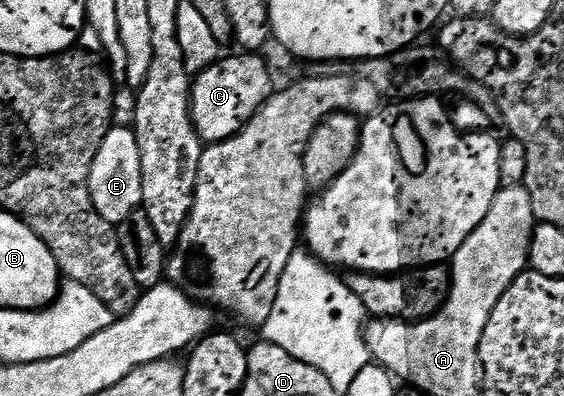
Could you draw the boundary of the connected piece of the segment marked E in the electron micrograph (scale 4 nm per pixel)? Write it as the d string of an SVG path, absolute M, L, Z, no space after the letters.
M114 127L109 130L109 134L105 136L103 143L99 143L99 155L95 155L95 163L91 163L89 190L91 191L91 199L95 203L95 211L99 211L99 215L103 215L103 219L107 219L114 227L120 225L122 221L142 208L143 167L139 159L139 143L132 128L120 129L120 127Z

